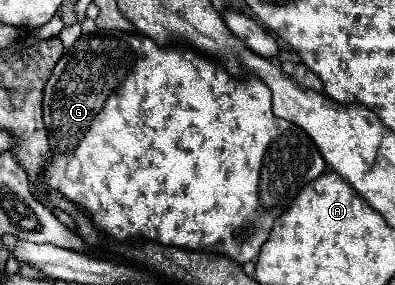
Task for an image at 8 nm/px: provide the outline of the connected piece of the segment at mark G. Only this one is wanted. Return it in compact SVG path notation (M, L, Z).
M116 32L110 38L98 36L82 36L74 48L70 48L52 70L46 86L44 86L44 126L48 130L48 146L50 146L50 164L44 168L42 182L58 190L78 208L88 212L92 224L120 240L152 240L160 242L162 246L176 246L184 250L200 250L200 252L214 252L232 258L236 264L244 264L248 260L256 260L260 254L260 246L268 240L268 234L274 226L276 216L280 216L300 192L300 188L314 178L318 178L326 170L326 162L320 156L312 138L300 130L296 124L288 120L280 120L272 114L272 96L268 86L260 82L256 76L246 76L244 80L232 78L216 60L208 60L206 56L198 54L190 46L172 44L168 48L156 46L150 38L142 38L138 34L122 34Z

